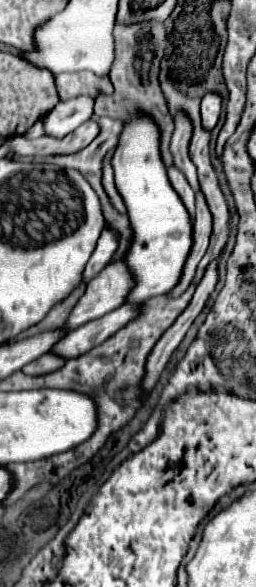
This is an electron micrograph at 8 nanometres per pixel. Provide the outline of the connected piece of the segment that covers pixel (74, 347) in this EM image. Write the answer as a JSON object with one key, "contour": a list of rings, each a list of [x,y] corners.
{"contour":[[[124,303],[122,307],[106,313],[104,317],[94,319],[92,323],[86,323],[78,329],[70,331],[58,343],[54,343],[50,353],[58,355],[62,359],[74,359],[74,357],[90,351],[92,347],[104,343],[110,335],[114,335],[114,331],[118,331],[118,327],[124,327],[130,319],[134,319],[138,315],[138,307],[140,305]]]}

